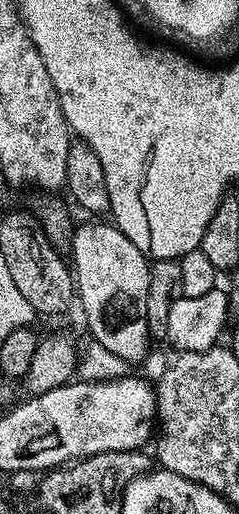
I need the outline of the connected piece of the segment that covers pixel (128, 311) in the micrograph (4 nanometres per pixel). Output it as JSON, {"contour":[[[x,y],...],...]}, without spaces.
{"contour":[[[87,220],[84,226],[76,225],[69,247],[69,258],[73,263],[73,273],[77,287],[78,305],[83,305],[83,314],[87,317],[87,326],[91,329],[91,338],[99,342],[113,356],[125,360],[128,364],[139,364],[144,361],[148,351],[152,349],[153,339],[146,320],[146,300],[149,293],[150,265],[148,255],[143,254],[122,232],[118,226],[99,222],[103,220]]]}

